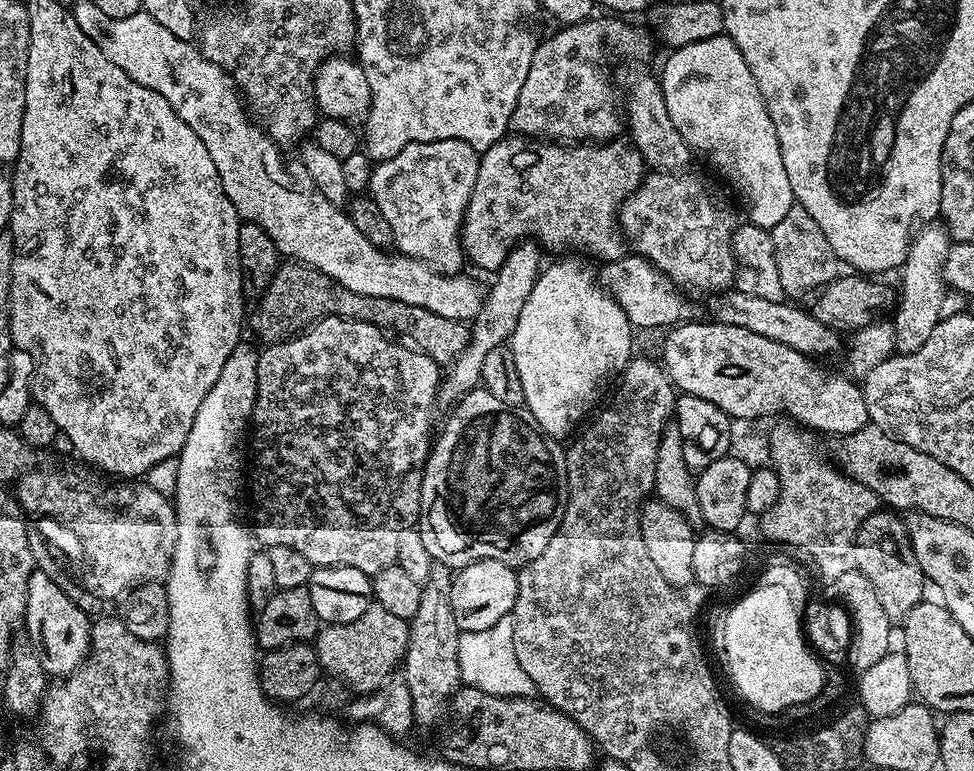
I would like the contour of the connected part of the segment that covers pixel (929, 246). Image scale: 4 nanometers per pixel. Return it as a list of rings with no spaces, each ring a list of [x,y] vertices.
[[[940,222],[925,223],[913,235],[907,258],[900,267],[902,286],[899,287],[897,307],[892,316],[896,352],[899,355],[918,350],[930,338],[943,317],[944,292],[946,293],[944,264],[951,245],[951,236]]]

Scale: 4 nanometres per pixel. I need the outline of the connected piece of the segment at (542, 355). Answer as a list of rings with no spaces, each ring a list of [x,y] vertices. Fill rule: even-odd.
[[[568,258],[557,259],[560,260],[557,264],[549,268],[547,265],[541,271],[534,290],[530,290],[530,298],[526,298],[526,306],[522,306],[522,314],[518,314],[518,322],[510,337],[514,366],[518,366],[518,378],[522,378],[526,411],[534,414],[538,426],[547,436],[557,438],[564,438],[592,407],[597,407],[596,399],[607,386],[608,379],[623,372],[634,355],[634,329],[622,306],[618,306],[616,300],[604,291],[598,283],[597,273],[591,272],[583,264],[583,259],[564,259]]]

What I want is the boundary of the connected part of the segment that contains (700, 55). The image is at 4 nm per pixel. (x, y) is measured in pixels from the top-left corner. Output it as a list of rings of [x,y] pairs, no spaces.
[[[721,34],[667,54],[668,61],[658,72],[658,79],[662,98],[666,98],[666,110],[678,134],[682,134],[693,153],[708,156],[709,162],[728,179],[729,186],[744,199],[747,223],[769,230],[778,226],[794,207],[790,178],[786,178],[786,166],[782,166],[782,150],[778,146],[778,134],[774,134],[774,122],[770,122],[770,110],[766,110],[762,90],[758,90],[758,82],[754,82],[754,74],[750,74],[742,50],[734,46],[730,37]]]

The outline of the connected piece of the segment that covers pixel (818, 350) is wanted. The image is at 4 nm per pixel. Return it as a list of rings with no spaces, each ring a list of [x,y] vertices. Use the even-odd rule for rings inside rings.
[[[737,292],[730,295],[720,306],[717,319],[723,324],[740,326],[750,330],[751,333],[760,334],[763,337],[771,338],[776,342],[790,346],[811,356],[821,358],[836,353],[842,346],[843,335],[835,328],[828,327],[818,322],[811,311],[800,310],[792,306],[790,302],[778,301],[769,302],[766,298],[754,298],[752,295],[742,295]]]

